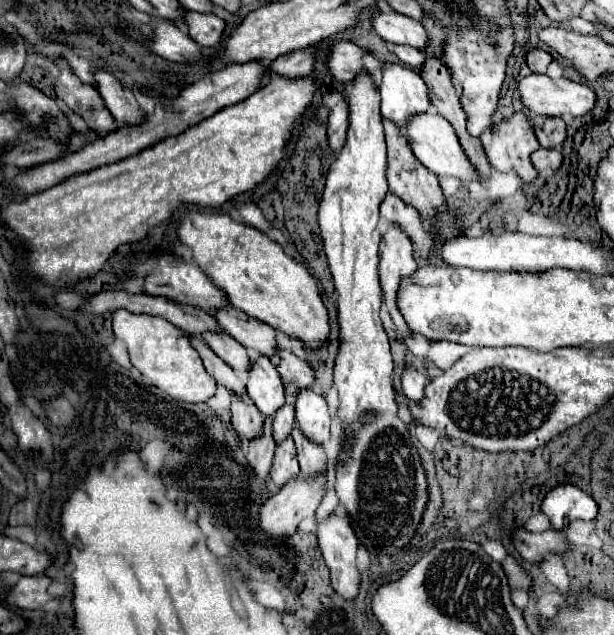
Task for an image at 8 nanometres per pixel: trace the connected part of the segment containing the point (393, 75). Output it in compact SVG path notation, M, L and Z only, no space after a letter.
M383 63L381 115L405 127L409 115L429 109L429 93L421 75L399 63Z

